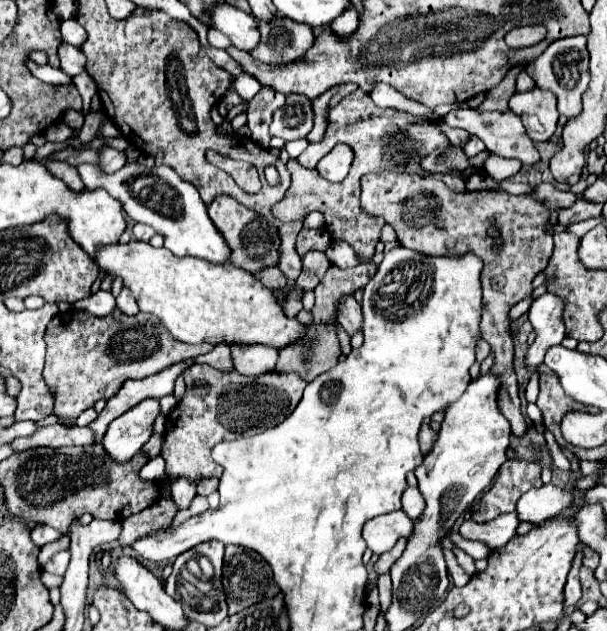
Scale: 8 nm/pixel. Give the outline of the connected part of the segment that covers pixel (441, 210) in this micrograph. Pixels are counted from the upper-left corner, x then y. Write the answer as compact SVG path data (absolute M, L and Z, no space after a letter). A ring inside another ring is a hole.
M385 171L385 173L373 173L365 175L361 181L361 207L371 217L383 217L397 233L397 239L403 247L413 249L417 253L423 253L427 257L463 257L465 253L475 253L483 261L483 273L481 273L481 287L483 287L483 315L481 315L481 337L489 343L491 355L495 359L491 367L491 375L499 377L503 385L499 387L499 411L503 417L511 423L511 433L523 435L527 429L527 423L521 415L521 403L517 397L517 377L513 371L513 341L509 333L509 309L531 295L531 279L543 271L547 265L547 259L553 253L553 227L549 225L549 215L557 207L571 207L575 203L577 195L571 191L559 191L549 183L541 183L533 187L529 195L511 195L507 191L495 189L495 191L465 191L455 193L451 191L443 181L433 179L431 175L417 175L417 173L399 173L399 171ZM489 227L499 229L501 243L495 243L495 237L489 235Z

